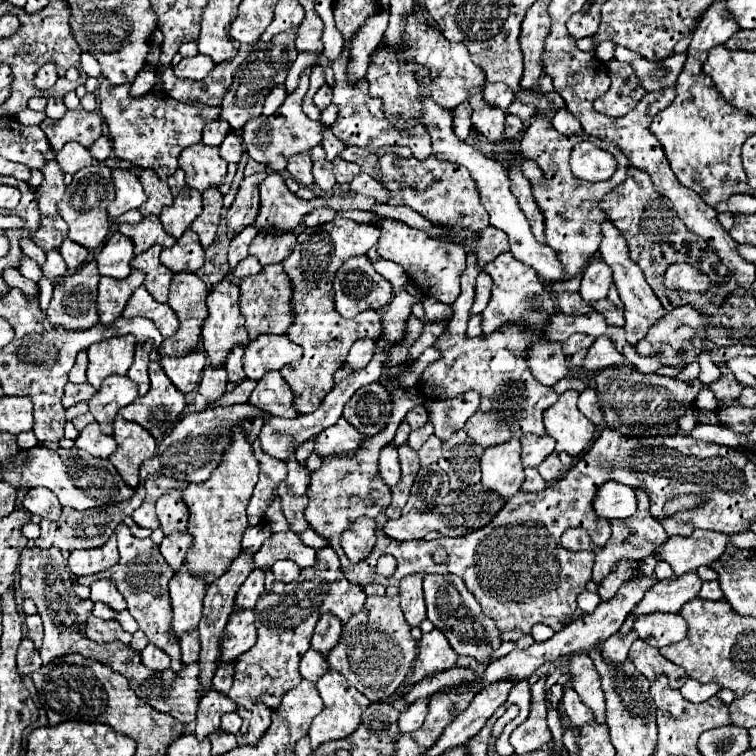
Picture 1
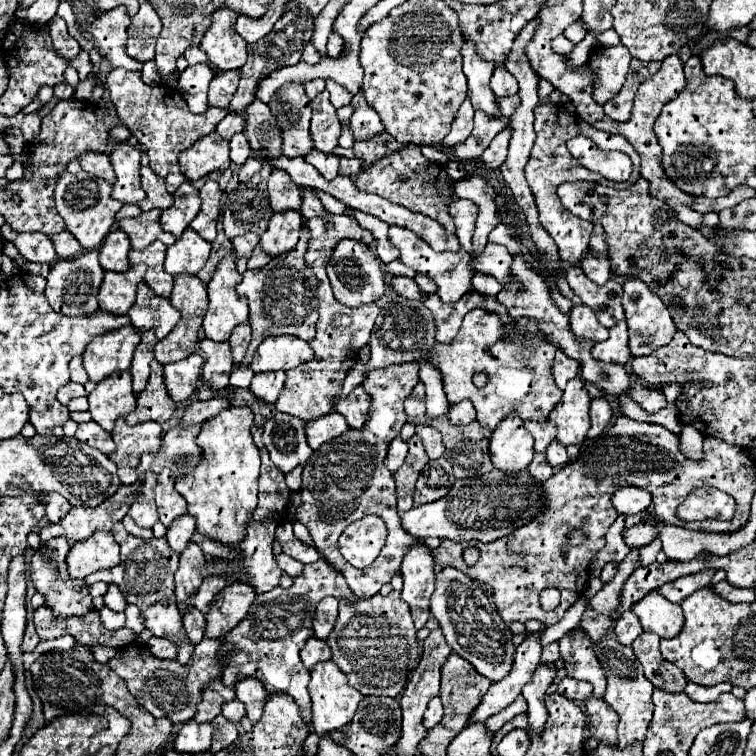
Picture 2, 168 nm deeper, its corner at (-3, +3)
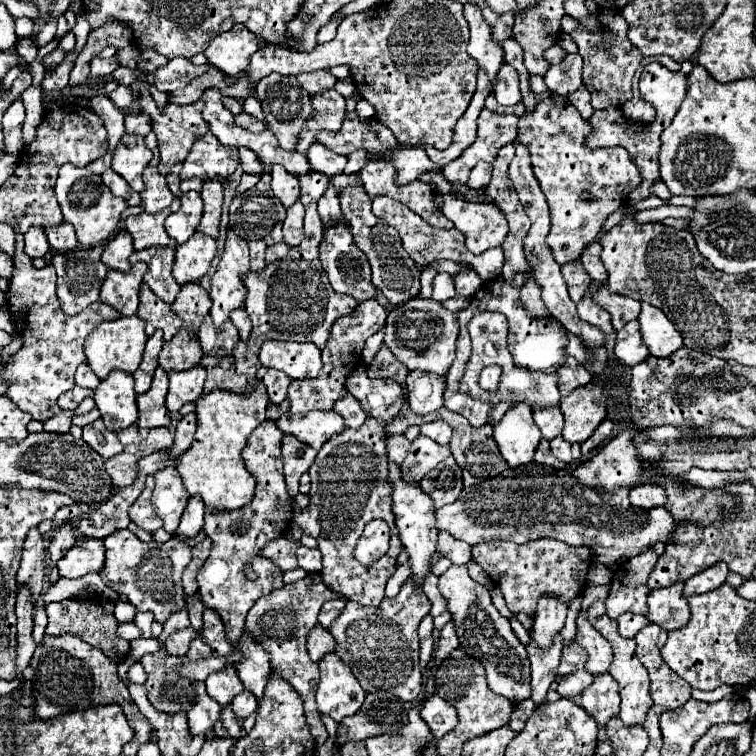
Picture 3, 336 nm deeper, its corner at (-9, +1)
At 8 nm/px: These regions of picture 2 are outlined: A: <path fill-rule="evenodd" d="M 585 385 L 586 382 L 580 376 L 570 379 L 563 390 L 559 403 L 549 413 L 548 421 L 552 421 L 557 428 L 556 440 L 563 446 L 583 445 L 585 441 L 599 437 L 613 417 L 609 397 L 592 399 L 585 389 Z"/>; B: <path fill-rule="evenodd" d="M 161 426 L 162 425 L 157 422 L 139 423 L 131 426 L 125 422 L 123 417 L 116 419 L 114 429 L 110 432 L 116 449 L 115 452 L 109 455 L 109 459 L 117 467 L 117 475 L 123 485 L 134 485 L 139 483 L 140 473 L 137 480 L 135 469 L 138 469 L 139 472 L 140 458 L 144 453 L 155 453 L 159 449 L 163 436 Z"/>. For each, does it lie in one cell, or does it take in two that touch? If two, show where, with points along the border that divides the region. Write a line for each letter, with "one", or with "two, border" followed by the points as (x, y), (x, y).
A: two, border (592, 399), (589, 406), (590, 424), (585, 436), (587, 439)
B: one

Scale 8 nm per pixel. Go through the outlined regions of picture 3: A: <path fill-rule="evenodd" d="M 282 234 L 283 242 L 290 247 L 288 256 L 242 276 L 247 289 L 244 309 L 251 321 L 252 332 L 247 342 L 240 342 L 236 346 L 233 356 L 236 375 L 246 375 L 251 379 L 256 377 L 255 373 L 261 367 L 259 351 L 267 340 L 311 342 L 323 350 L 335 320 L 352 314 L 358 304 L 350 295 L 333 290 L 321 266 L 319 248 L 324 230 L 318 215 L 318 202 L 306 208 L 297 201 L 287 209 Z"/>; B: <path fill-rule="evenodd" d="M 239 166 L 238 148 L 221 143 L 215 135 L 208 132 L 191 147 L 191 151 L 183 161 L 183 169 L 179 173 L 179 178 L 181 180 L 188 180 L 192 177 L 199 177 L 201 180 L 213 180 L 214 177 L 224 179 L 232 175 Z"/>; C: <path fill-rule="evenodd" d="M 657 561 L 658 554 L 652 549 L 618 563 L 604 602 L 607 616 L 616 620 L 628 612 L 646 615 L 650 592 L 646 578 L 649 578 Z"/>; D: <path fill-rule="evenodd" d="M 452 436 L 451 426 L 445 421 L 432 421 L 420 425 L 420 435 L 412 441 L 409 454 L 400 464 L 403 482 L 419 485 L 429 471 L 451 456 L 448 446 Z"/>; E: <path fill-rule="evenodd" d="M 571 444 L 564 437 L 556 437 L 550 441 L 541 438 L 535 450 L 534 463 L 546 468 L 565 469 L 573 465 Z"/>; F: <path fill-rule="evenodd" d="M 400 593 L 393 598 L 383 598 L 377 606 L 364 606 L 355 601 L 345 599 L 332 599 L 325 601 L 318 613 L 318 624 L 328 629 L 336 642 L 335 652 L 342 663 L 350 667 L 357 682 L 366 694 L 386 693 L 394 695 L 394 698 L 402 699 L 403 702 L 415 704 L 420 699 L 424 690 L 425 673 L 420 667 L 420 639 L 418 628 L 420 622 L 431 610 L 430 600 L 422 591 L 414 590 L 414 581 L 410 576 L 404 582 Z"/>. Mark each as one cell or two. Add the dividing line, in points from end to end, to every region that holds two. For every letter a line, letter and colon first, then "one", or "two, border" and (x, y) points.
A: two, border (306, 208), (303, 213), (303, 237), (298, 244), (290, 248)
B: one
C: one
D: two, border (420, 434), (432, 438), (439, 444), (447, 445)
E: two, border (550, 442), (549, 450), (552, 454), (568, 465)
F: two, border (346, 600), (342, 610), (332, 621), (328, 630)

